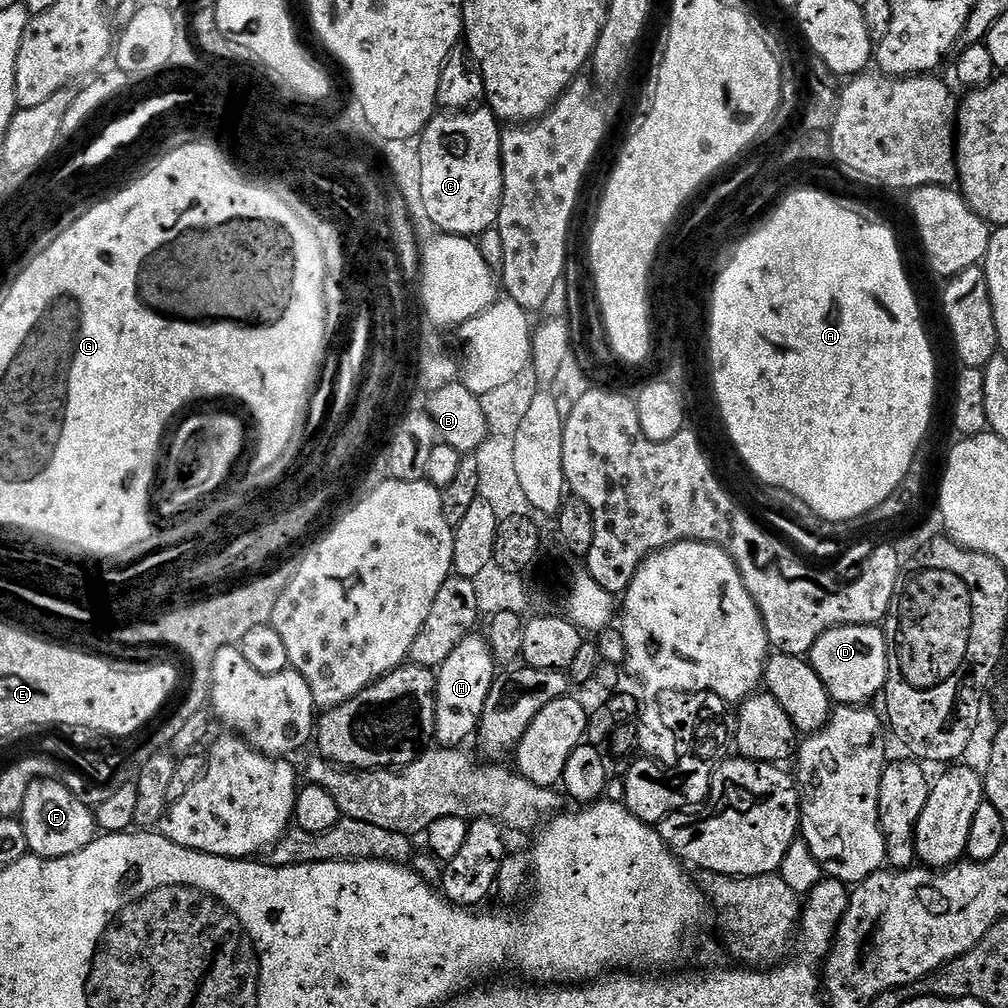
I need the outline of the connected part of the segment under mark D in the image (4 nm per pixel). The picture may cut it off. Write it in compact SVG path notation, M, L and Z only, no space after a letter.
M858 623L828 630L832 636L824 636L824 640L818 638L820 648L810 649L810 661L817 678L824 683L824 689L837 705L867 705L867 700L883 693L889 681L890 649L883 627Z

